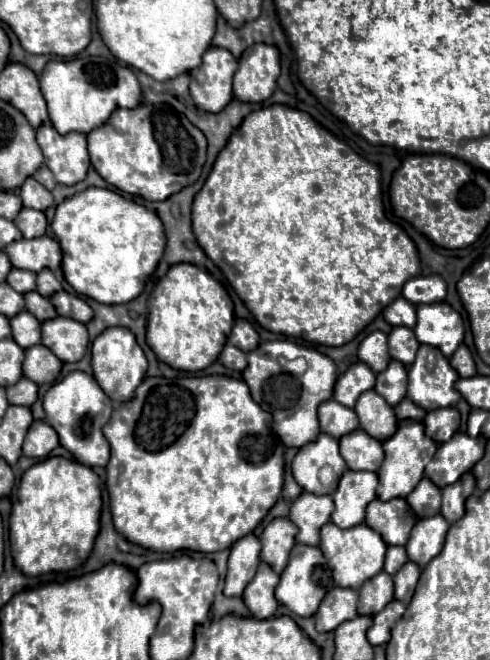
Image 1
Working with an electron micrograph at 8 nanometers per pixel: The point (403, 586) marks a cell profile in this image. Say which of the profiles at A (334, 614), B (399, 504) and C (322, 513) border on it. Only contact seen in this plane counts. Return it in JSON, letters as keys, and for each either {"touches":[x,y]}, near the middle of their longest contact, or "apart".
{"A":"apart","B":"apart","C":"apart"}

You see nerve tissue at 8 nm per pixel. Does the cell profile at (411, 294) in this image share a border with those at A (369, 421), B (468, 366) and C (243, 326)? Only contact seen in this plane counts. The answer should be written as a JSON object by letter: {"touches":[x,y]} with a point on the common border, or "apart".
{"A":"apart","B":"apart","C":"apart"}

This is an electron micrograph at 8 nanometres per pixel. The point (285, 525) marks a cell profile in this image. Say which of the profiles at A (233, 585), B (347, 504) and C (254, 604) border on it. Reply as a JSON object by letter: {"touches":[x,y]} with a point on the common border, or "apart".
{"A":{"touches":[260,550]},"B":"apart","C":{"touches":[271,567]}}

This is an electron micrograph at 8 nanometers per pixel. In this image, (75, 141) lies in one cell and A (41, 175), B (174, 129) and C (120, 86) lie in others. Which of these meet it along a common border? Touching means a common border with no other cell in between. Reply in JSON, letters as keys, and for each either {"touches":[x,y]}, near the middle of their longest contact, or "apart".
{"A":{"touches":[51,171]},"B":{"touches":[87,149]},"C":{"touches":[67,132]}}

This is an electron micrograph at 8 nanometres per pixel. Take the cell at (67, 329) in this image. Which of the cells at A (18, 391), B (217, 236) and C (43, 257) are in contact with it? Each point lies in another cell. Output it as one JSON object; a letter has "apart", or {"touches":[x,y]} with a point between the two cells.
{"A":"apart","B":"apart","C":"apart"}

